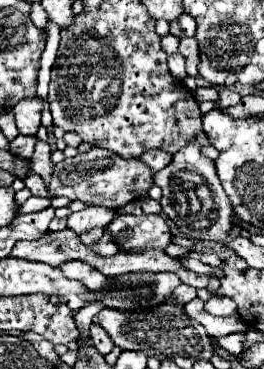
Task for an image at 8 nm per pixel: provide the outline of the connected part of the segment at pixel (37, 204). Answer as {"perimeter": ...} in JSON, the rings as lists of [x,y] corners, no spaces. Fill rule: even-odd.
{"perimeter":[[[31,196],[23,206],[21,206],[21,212],[41,212],[45,208],[51,206],[51,200],[49,198],[39,198],[39,196]]]}

